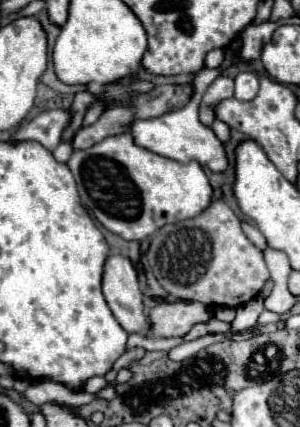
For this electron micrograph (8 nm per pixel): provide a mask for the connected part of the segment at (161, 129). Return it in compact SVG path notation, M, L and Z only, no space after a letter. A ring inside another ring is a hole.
M226 48L226 58L222 62L222 66L214 68L214 70L208 70L208 68L202 68L198 72L194 72L194 94L192 94L192 100L180 108L180 110L172 110L160 118L154 118L154 120L136 120L132 122L130 126L130 134L134 136L134 142L138 146L144 146L146 150L152 150L160 156L166 156L166 158L172 158L176 162L190 162L190 160L196 160L200 162L202 166L208 166L212 172L224 172L228 168L228 154L226 154L226 148L224 144L216 138L216 134L212 132L210 126L202 124L200 118L198 118L198 106L202 102L202 94L206 92L206 88L232 64L232 58L238 56L238 50L234 48Z

